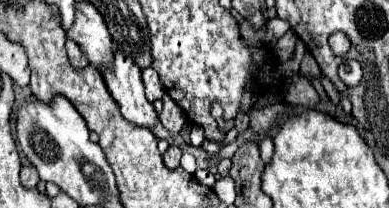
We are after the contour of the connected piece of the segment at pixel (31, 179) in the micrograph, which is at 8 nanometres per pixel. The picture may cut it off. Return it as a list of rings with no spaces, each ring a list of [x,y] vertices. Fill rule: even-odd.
[[[26,165],[20,171],[20,181],[22,181],[24,187],[36,187],[36,183],[40,181],[40,177],[36,175],[36,169],[32,165]]]

